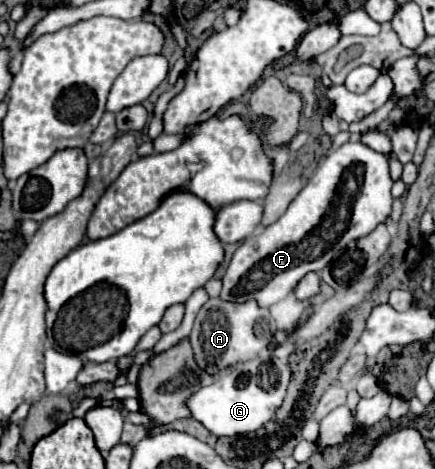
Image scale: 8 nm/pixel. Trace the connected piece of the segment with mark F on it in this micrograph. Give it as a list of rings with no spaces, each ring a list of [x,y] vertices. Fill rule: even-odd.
[[[347,141],[339,149],[331,151],[323,163],[317,167],[315,175],[307,181],[303,191],[293,199],[289,209],[271,225],[255,233],[253,237],[245,239],[239,249],[235,251],[227,273],[223,275],[223,287],[219,293],[221,301],[231,303],[245,303],[249,299],[255,299],[259,307],[271,307],[273,303],[285,299],[291,295],[297,287],[297,281],[301,281],[309,271],[321,271],[335,253],[345,249],[349,241],[361,239],[369,235],[379,223],[385,223],[385,219],[391,213],[391,187],[393,179],[389,177],[389,159],[387,155],[373,151],[361,141]]]

